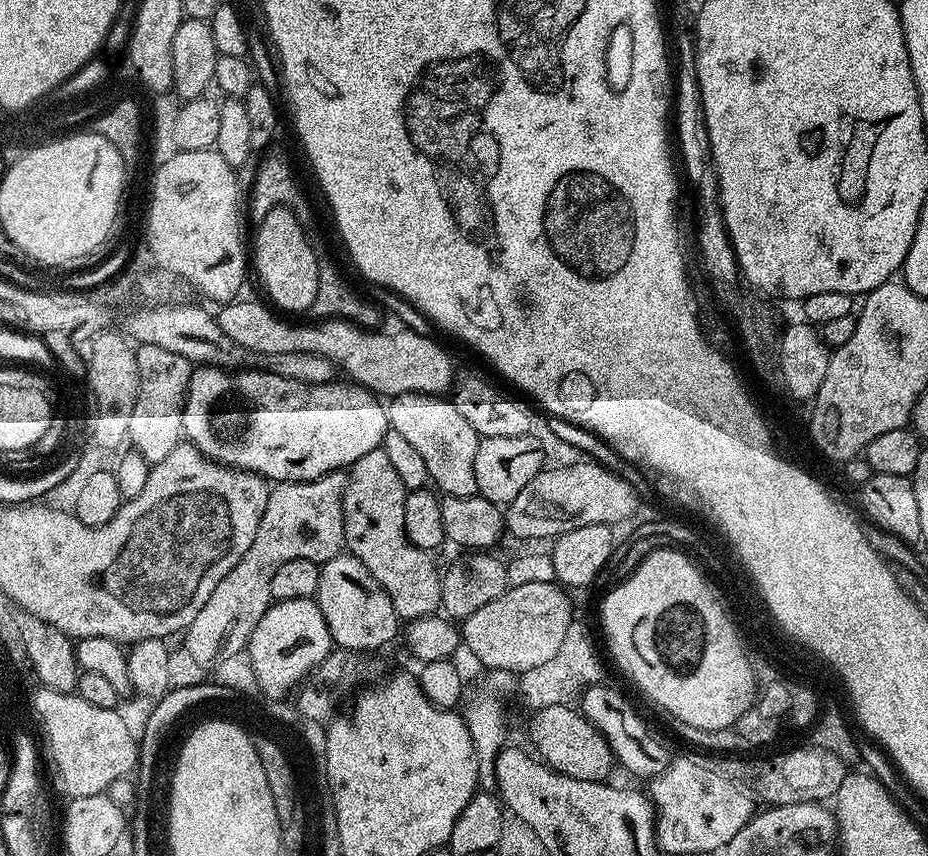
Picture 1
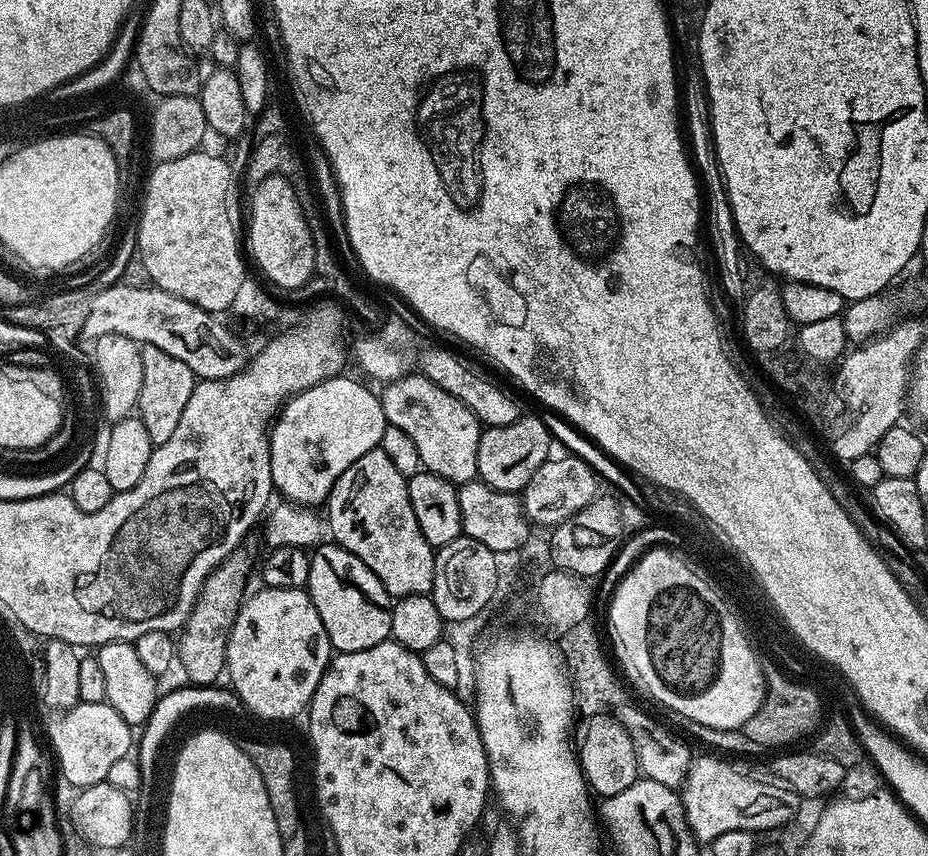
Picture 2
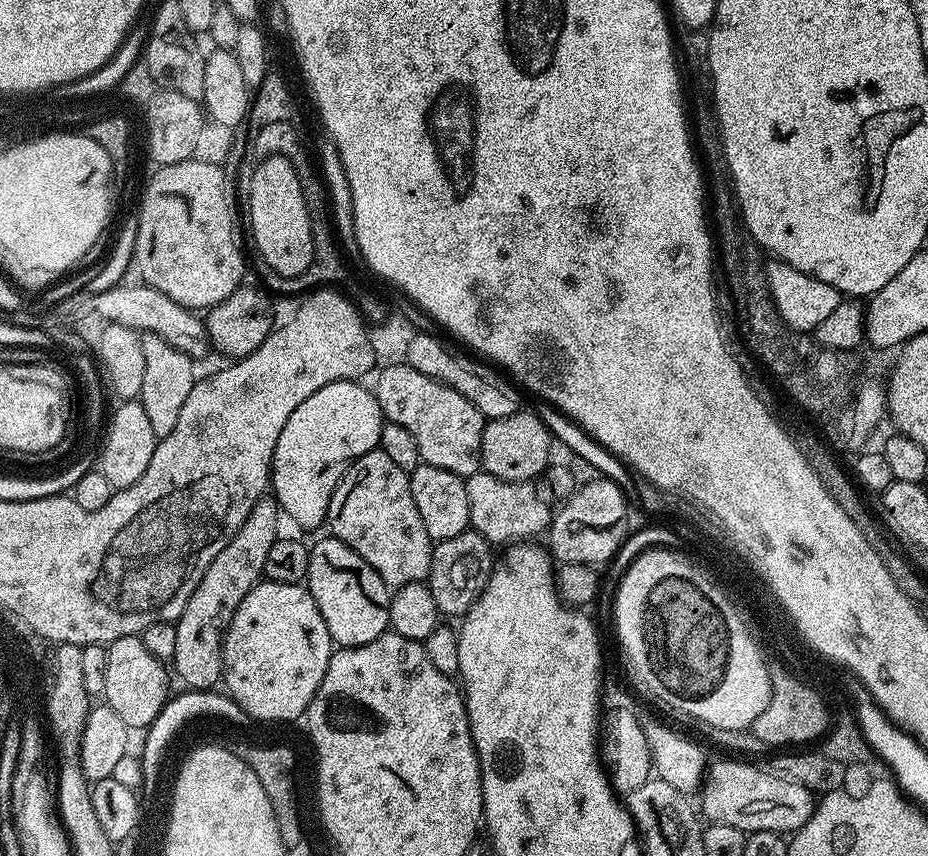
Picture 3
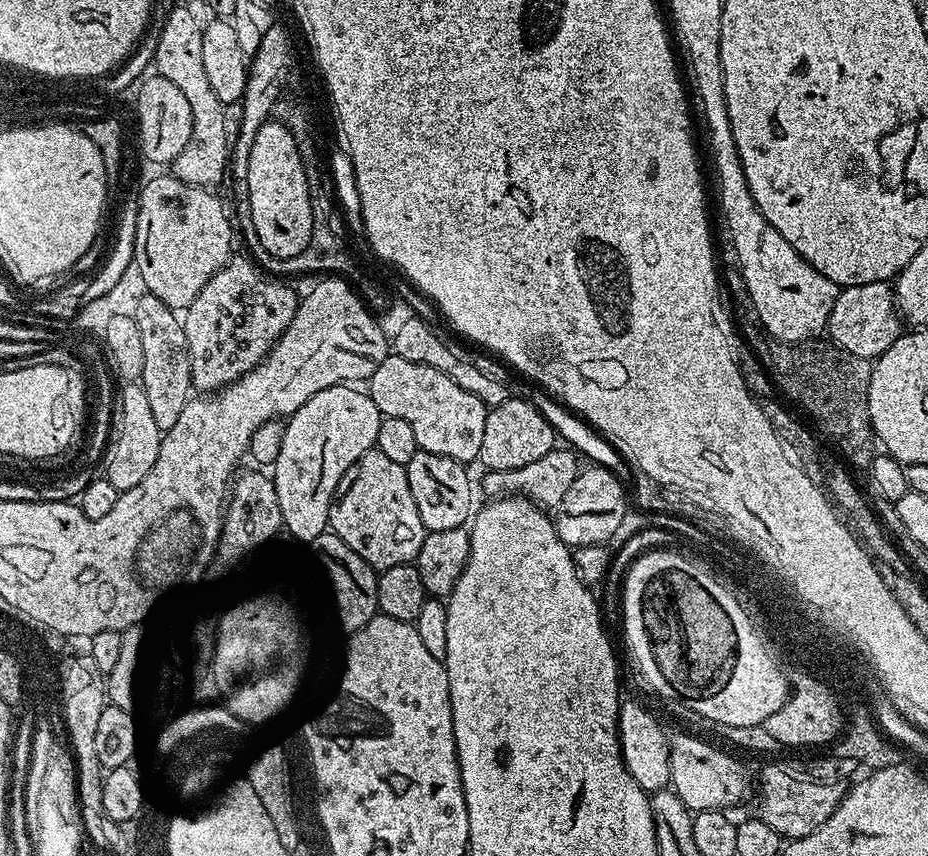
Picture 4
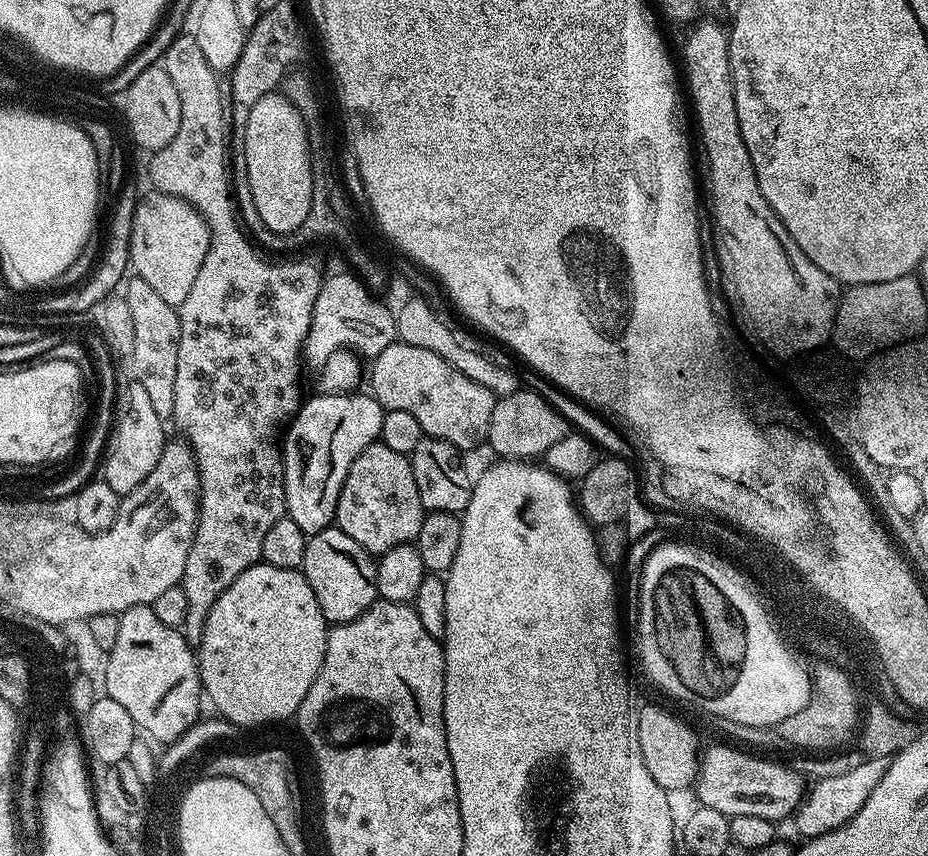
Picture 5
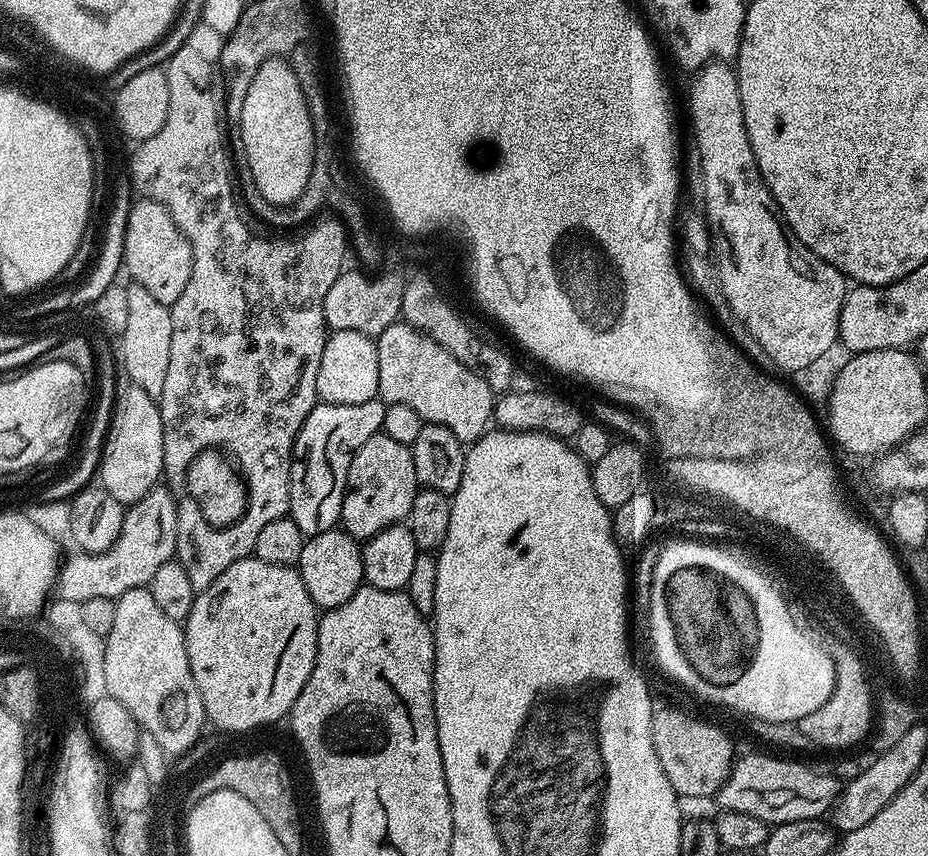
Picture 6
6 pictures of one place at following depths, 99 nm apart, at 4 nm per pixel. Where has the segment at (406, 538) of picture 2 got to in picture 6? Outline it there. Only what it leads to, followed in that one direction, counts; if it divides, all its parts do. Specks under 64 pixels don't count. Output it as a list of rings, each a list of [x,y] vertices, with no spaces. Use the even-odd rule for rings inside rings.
[[[382,430],[377,432],[366,438],[366,442],[362,442],[360,449],[352,456],[340,511],[343,531],[363,542],[386,530],[391,524],[407,521],[417,491],[418,481],[411,447],[394,442],[394,438]]]

